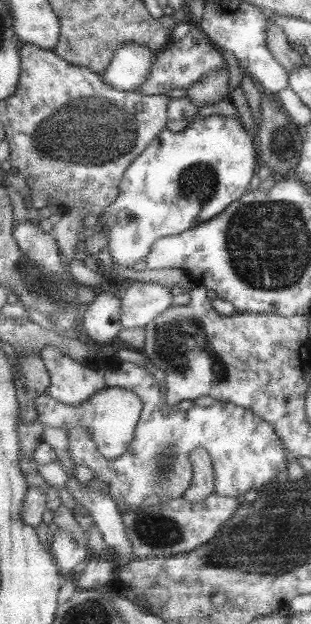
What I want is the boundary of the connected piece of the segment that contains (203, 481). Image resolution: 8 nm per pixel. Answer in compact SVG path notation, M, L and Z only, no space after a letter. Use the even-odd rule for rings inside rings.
M197 449L189 458L194 468L191 487L185 492L184 498L191 503L207 499L215 491L215 470L209 452Z

